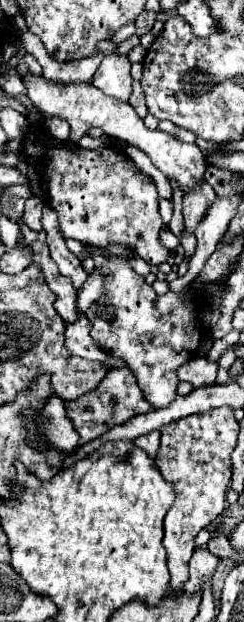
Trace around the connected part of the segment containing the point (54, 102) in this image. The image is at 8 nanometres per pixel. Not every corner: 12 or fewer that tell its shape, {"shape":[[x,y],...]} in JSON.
{"shape":[[22,78],[44,114],[70,124],[70,142],[96,126],[150,156],[182,190],[204,180],[204,158],[148,130],[128,102],[92,84]]}

